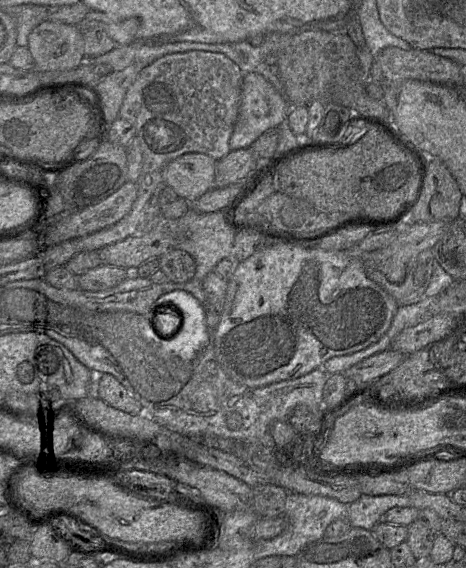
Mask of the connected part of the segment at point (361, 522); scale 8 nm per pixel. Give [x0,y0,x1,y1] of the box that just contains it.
[348,494,410,530]

